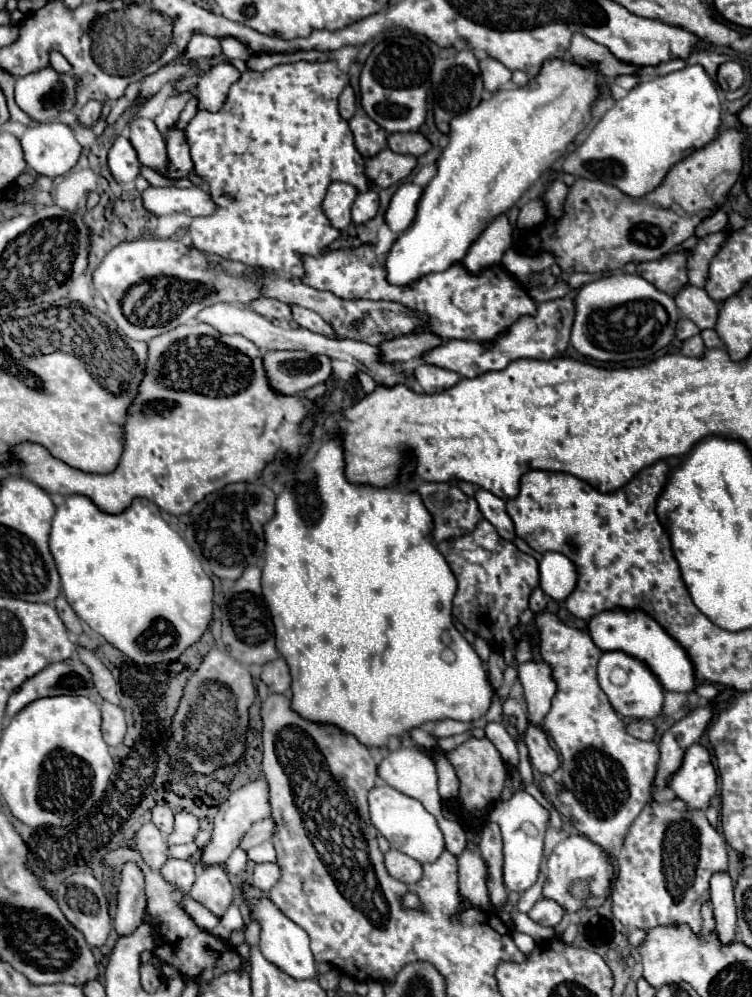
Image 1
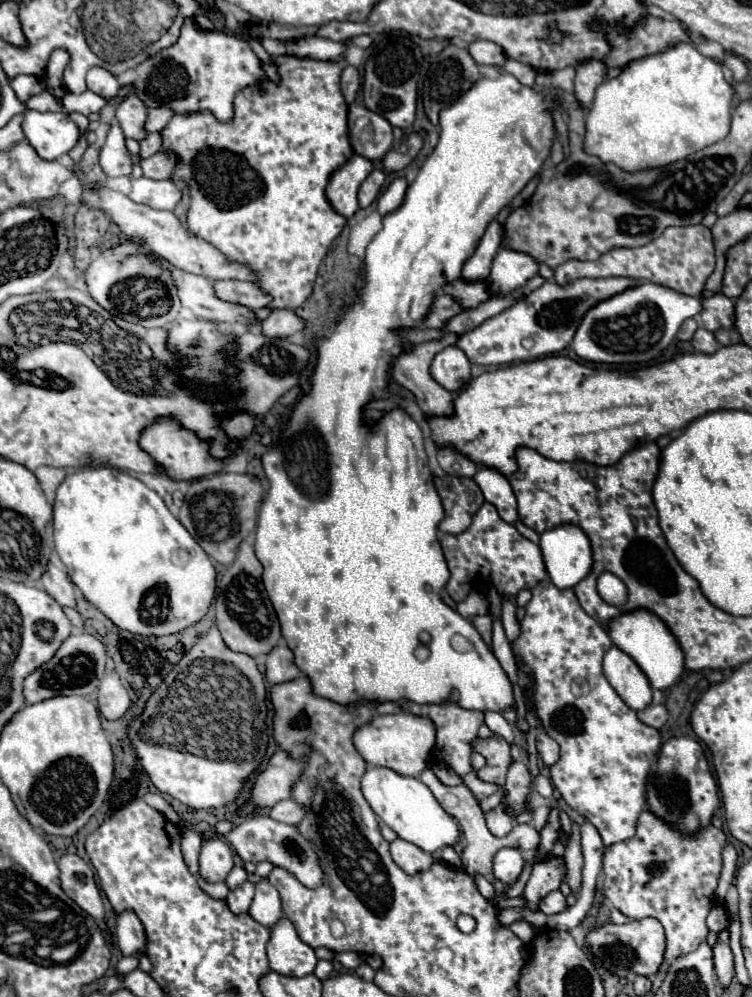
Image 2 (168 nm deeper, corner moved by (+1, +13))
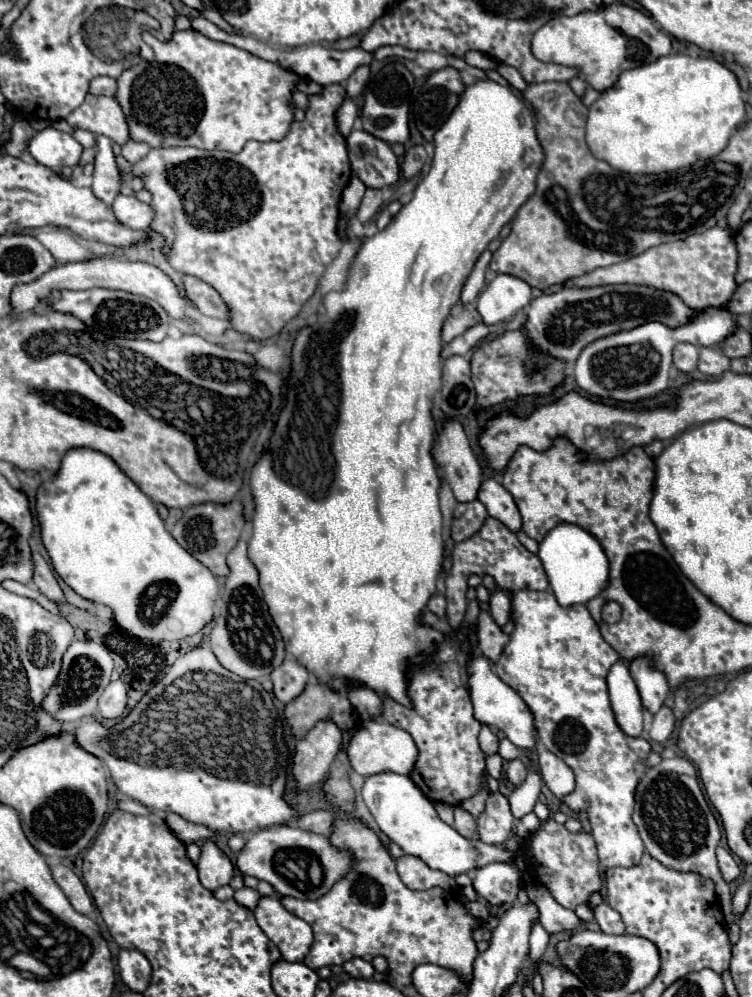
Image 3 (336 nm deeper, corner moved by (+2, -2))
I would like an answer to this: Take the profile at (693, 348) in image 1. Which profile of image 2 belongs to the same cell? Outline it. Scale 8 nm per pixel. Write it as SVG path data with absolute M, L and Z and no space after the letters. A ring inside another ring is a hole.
M697 329L693 339L691 339L691 345L701 353L715 353L719 349L719 343L717 343L715 335L707 329Z

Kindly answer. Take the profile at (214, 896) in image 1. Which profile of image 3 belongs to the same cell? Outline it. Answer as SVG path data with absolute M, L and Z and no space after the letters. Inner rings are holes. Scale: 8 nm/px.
M206 842L198 860L198 874L204 888L216 890L232 880L234 866L230 858L214 842Z

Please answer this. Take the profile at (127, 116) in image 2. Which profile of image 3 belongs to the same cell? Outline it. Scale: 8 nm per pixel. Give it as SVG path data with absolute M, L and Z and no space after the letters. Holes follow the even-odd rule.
M88 94L84 104L78 106L66 118L66 122L72 128L82 128L82 130L90 130L94 134L108 136L112 142L116 142L120 146L130 140L128 122L122 112L122 106L118 104L116 98Z

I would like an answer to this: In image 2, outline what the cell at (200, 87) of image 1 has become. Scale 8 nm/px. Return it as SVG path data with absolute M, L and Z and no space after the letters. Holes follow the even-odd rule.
M191 19L183 23L175 45L147 57L135 67L135 73L137 77L131 85L145 107L169 107L177 115L191 115L207 109L221 123L233 121L233 99L241 89L257 87L267 79L261 59L247 41L217 29L203 31L195 27Z

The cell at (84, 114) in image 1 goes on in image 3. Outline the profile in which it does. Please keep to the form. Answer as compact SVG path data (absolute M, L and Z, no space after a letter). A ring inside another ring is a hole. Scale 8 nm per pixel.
M96 76L90 82L90 94L94 94L94 96L114 96L116 90L118 90L116 80L108 78L108 76Z

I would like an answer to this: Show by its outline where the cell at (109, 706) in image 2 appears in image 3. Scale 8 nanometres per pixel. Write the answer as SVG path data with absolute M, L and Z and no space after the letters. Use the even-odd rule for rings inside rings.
M122 680L110 682L108 688L104 690L104 694L98 700L98 712L104 718L114 720L114 718L120 718L124 714L124 710L126 710L126 688L124 688L124 682Z

